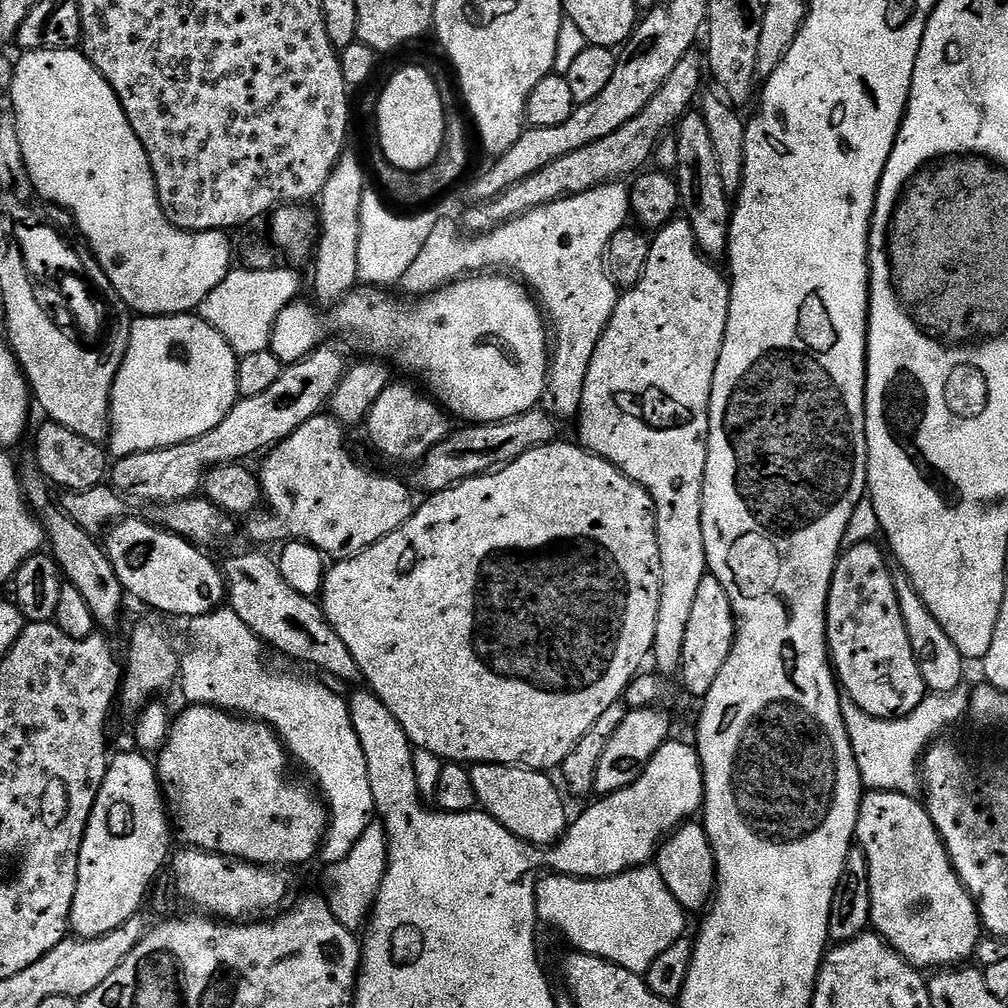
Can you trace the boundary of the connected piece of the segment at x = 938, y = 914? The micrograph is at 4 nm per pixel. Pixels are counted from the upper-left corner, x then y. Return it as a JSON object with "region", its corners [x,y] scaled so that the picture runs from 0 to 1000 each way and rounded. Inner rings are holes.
{"region":[[[858,785],[853,793],[853,807],[848,832],[861,852],[861,874],[865,896],[864,920],[884,937],[906,960],[937,962],[948,958],[968,940],[974,930],[972,904],[963,887],[950,871],[940,850],[936,831],[931,827],[920,801],[909,790],[890,786]]]}

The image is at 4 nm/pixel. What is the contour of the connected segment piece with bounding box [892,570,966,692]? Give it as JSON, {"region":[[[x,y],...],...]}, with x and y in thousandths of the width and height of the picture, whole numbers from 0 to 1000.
{"region":[[[889,565],[885,568],[885,576],[891,589],[891,601],[895,605],[895,617],[899,617],[899,629],[903,629],[903,645],[907,645],[907,653],[911,657],[911,665],[915,669],[915,677],[921,687],[941,687],[946,681],[957,678],[956,662],[958,656],[950,641],[942,637],[938,625],[923,605],[919,605],[919,597],[911,593],[911,585],[903,577],[897,567]]]}

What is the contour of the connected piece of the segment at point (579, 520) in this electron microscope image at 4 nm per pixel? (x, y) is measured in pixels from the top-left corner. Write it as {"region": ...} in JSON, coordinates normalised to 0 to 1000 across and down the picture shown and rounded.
{"region":[[[549,438],[539,440],[522,450],[518,454],[508,456],[498,464],[480,469],[479,472],[471,472],[465,476],[458,477],[450,484],[443,484],[438,488],[430,488],[424,493],[421,501],[414,503],[402,520],[395,522],[391,530],[383,530],[371,542],[359,546],[346,556],[334,556],[321,568],[321,581],[315,588],[316,598],[321,604],[321,614],[327,617],[327,621],[343,637],[347,649],[351,649],[351,657],[355,657],[360,678],[381,697],[383,704],[395,712],[399,724],[403,724],[405,733],[409,735],[414,743],[426,746],[437,751],[440,756],[451,756],[461,760],[474,758],[510,758],[517,762],[531,762],[533,764],[552,764],[556,757],[569,744],[569,740],[593,716],[593,712],[605,700],[616,697],[620,685],[623,684],[625,676],[640,662],[639,654],[642,656],[647,650],[647,638],[649,637],[649,625],[653,621],[653,597],[655,596],[655,578],[657,577],[657,554],[653,546],[653,530],[651,529],[651,503],[645,494],[643,487],[633,482],[621,470],[617,470],[605,458],[593,454],[588,448],[582,448],[580,444],[567,440],[556,440]]]}

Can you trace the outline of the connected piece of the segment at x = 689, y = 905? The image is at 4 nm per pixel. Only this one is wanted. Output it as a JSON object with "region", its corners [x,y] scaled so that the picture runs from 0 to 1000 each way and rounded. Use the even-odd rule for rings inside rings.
{"region":[[[680,815],[656,836],[650,850],[649,860],[657,867],[661,883],[684,906],[701,902],[710,883],[710,852],[704,831],[697,816]]]}

